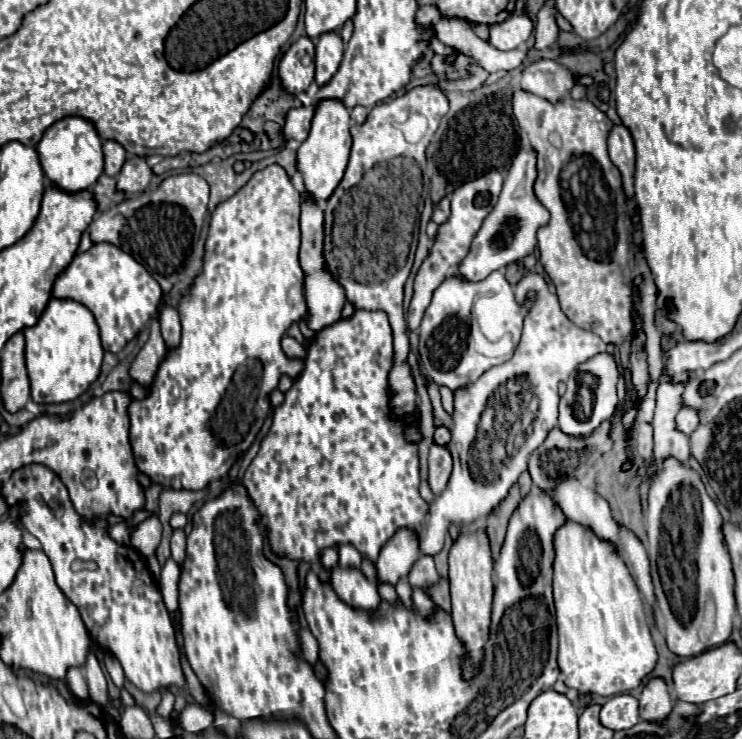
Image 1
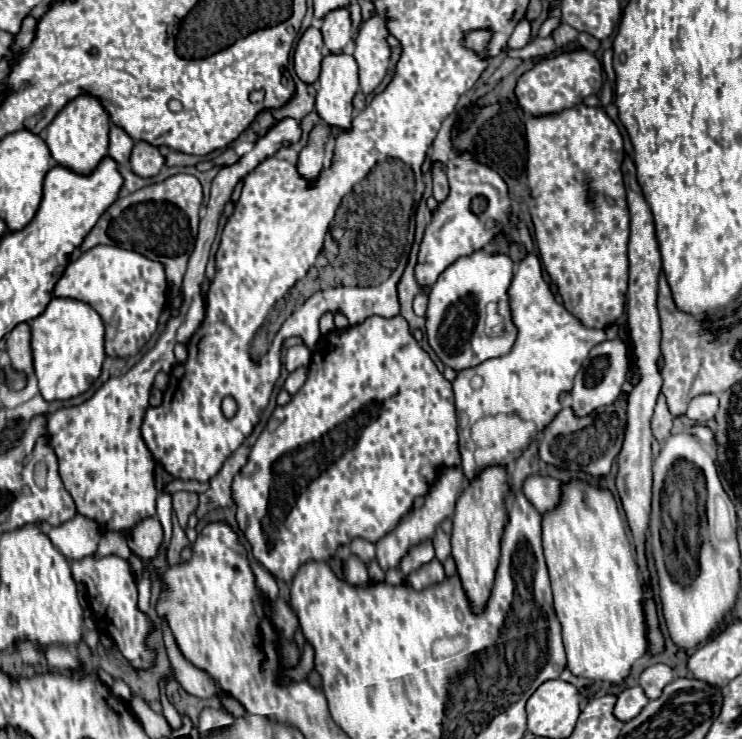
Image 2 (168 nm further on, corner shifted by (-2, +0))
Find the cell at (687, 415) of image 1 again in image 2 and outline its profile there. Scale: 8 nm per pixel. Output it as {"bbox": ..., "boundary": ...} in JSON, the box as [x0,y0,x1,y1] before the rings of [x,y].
{"bbox":[686,393,718,425],"boundary":[[[704,393],[704,395],[698,395],[698,397],[694,397],[690,401],[686,415],[692,421],[704,425],[704,423],[708,423],[708,421],[714,419],[716,411],[718,411],[718,397],[712,395],[712,393]]]}

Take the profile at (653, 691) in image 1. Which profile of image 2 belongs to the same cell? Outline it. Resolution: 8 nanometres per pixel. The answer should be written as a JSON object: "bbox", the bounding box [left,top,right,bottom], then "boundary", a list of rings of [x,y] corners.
{"bbox":[640,663,674,699],"boundary":[[[656,663],[648,669],[642,671],[640,675],[640,687],[644,689],[644,693],[648,695],[648,699],[654,699],[654,697],[660,697],[662,689],[674,679],[672,675],[672,669],[664,663]]]}

